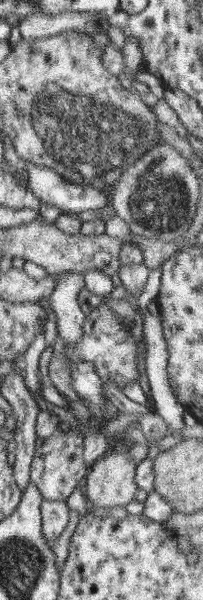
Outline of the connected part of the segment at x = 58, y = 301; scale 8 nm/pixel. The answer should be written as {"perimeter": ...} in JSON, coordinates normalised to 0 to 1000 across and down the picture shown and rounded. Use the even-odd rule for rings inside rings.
{"perimeter":[[[315,453],[271,460],[276,480],[236,502],[286,532],[276,548],[320,578],[365,578],[404,562],[419,525],[384,508],[384,490],[414,478],[414,460],[384,453]]]}

